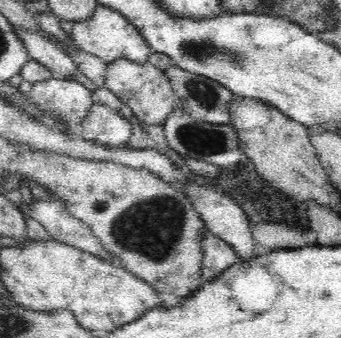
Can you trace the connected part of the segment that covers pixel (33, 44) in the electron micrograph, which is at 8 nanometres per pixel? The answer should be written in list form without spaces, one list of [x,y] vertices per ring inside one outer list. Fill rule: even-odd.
[[[16,27],[16,32],[23,39],[29,58],[46,66],[56,77],[73,80],[78,68],[73,59],[63,52],[54,42],[40,34],[40,32],[29,32]]]

